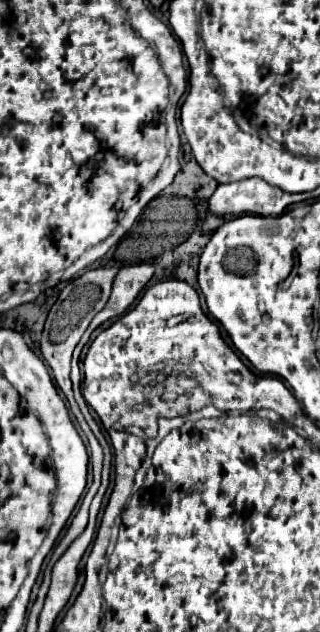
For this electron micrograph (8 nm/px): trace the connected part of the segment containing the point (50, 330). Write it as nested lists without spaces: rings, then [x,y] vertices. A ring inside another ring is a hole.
[[[99,267],[99,269],[93,269],[93,271],[87,271],[83,275],[79,275],[75,281],[71,281],[57,297],[55,305],[51,307],[49,315],[47,315],[47,321],[45,321],[45,329],[43,329],[43,337],[41,337],[41,353],[45,357],[45,361],[49,363],[49,367],[53,369],[53,375],[55,375],[55,381],[57,385],[61,387],[61,391],[65,393],[69,404],[69,410],[75,416],[75,419],[81,429],[77,429],[79,437],[83,439],[83,445],[85,445],[85,451],[87,451],[87,475],[89,470],[89,463],[91,464],[93,471],[93,482],[87,486],[87,493],[84,499],[89,501],[89,509],[91,502],[96,495],[101,484],[101,473],[103,468],[104,454],[99,441],[95,439],[95,435],[89,431],[89,425],[85,421],[79,407],[74,399],[72,382],[69,381],[69,363],[71,363],[71,353],[75,349],[75,345],[79,343],[81,335],[85,333],[85,329],[89,327],[91,319],[99,313],[99,309],[105,305],[105,301],[109,299],[109,293],[111,293],[111,283],[113,283],[113,277],[117,273],[117,267]],[[85,438],[89,441],[89,450]]]

